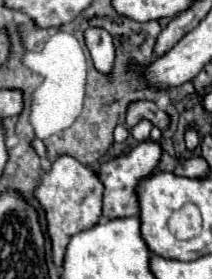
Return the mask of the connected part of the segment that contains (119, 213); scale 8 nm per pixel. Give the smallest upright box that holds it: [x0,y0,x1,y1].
[98,142,160,218]

